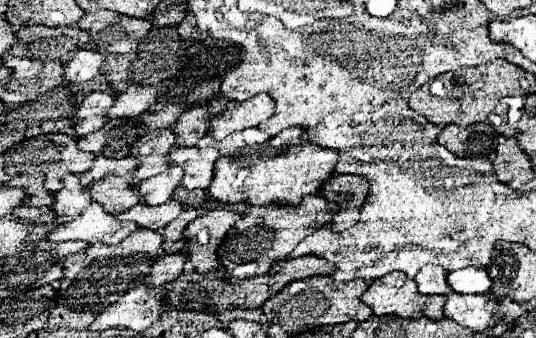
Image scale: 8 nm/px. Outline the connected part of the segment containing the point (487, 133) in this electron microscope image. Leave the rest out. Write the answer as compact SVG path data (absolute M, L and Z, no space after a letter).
M449 124L437 136L437 144L445 146L459 158L475 158L475 156L493 158L497 142L499 134L489 124L471 124L465 128Z

